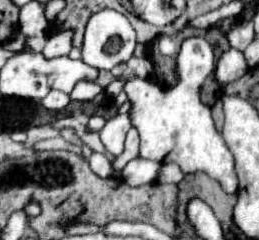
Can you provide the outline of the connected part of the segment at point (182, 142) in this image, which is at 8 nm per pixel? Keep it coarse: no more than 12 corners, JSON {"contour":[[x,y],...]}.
{"contour":[[183,41],[179,83],[131,79],[141,157],[237,193],[233,155],[199,87],[215,55]]}

